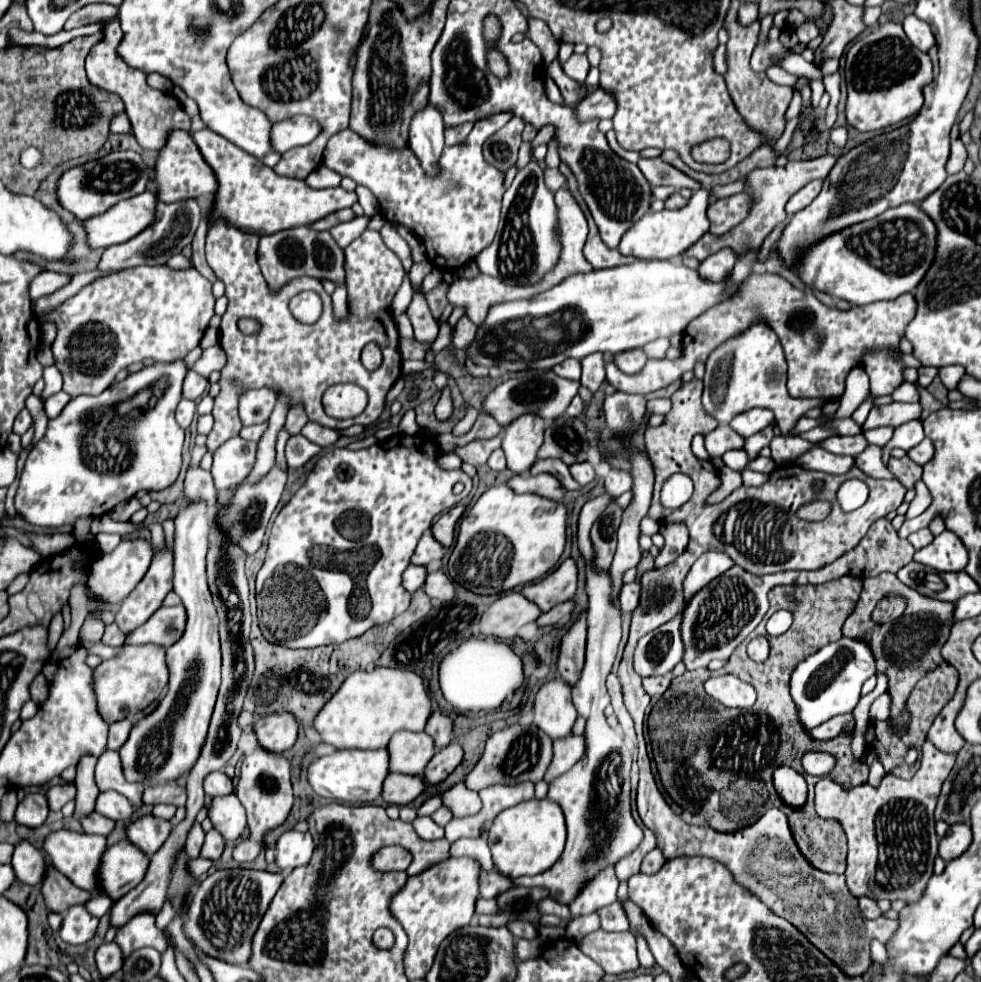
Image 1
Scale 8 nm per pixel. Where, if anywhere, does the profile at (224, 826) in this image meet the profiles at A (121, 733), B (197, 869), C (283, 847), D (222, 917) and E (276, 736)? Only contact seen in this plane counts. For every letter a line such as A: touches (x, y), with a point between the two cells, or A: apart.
A: apart
B: apart
C: apart
D: apart
E: apart

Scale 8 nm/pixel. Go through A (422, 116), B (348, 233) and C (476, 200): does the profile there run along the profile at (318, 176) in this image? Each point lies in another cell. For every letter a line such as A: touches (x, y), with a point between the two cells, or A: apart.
A: apart
B: apart
C: touches (332, 169)

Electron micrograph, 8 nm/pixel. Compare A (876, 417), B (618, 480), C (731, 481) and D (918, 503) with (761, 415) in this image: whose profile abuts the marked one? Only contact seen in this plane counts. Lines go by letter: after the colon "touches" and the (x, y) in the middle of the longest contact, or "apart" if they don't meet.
A: apart
B: apart
C: apart
D: apart

